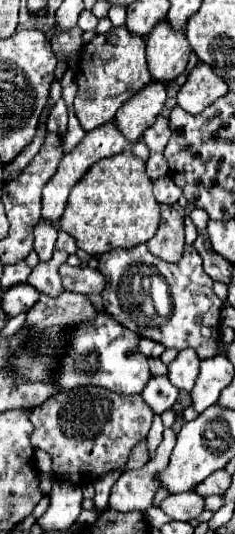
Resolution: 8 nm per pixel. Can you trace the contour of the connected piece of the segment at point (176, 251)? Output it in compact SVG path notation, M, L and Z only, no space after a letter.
M174 208L164 210L158 234L146 246L154 256L158 256L166 262L178 262L178 258L182 258L182 250L184 250L184 218L182 218L182 214Z

